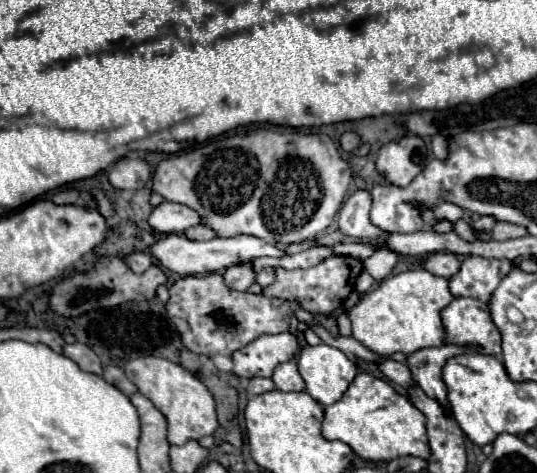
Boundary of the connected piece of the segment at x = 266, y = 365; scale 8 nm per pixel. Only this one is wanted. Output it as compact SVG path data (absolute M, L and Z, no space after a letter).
M291 332L259 336L245 348L233 352L233 374L239 378L271 378L277 364L295 358L297 348L297 338Z

